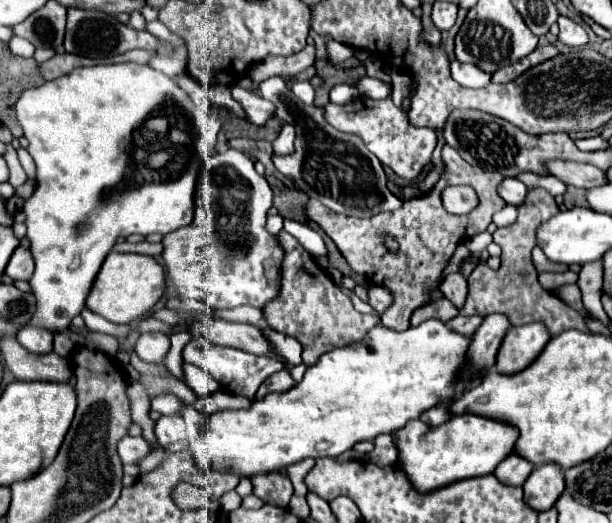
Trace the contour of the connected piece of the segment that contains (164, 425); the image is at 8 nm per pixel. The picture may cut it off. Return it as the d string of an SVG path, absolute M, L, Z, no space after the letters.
M171 414L171 416L161 416L155 424L155 434L159 444L165 448L171 442L185 440L185 422L181 414Z

